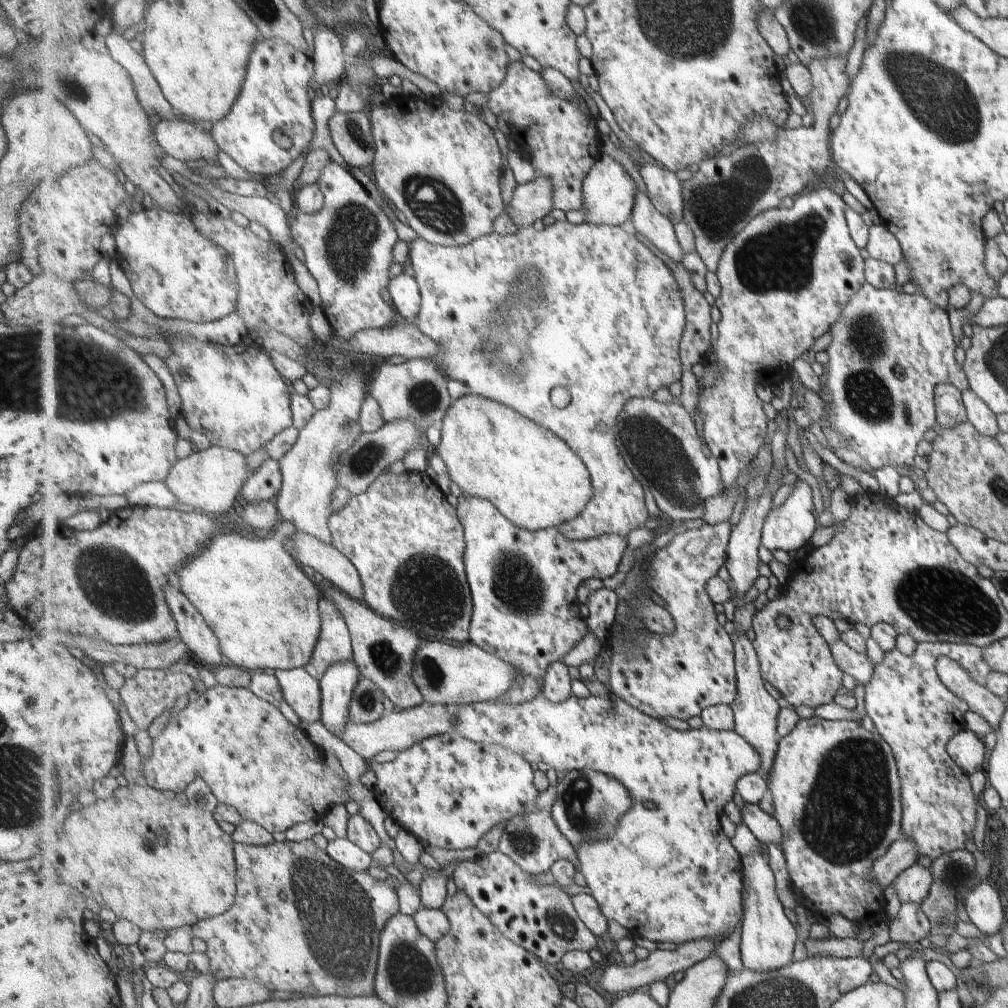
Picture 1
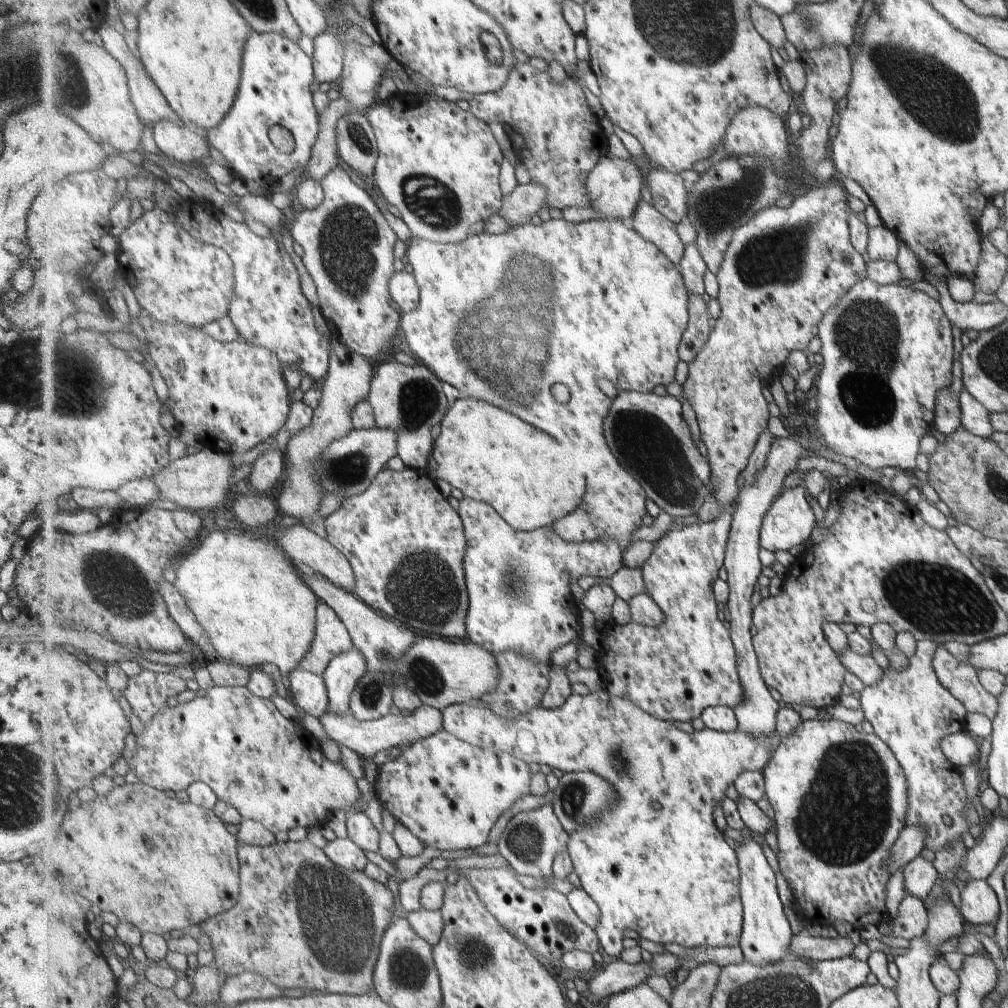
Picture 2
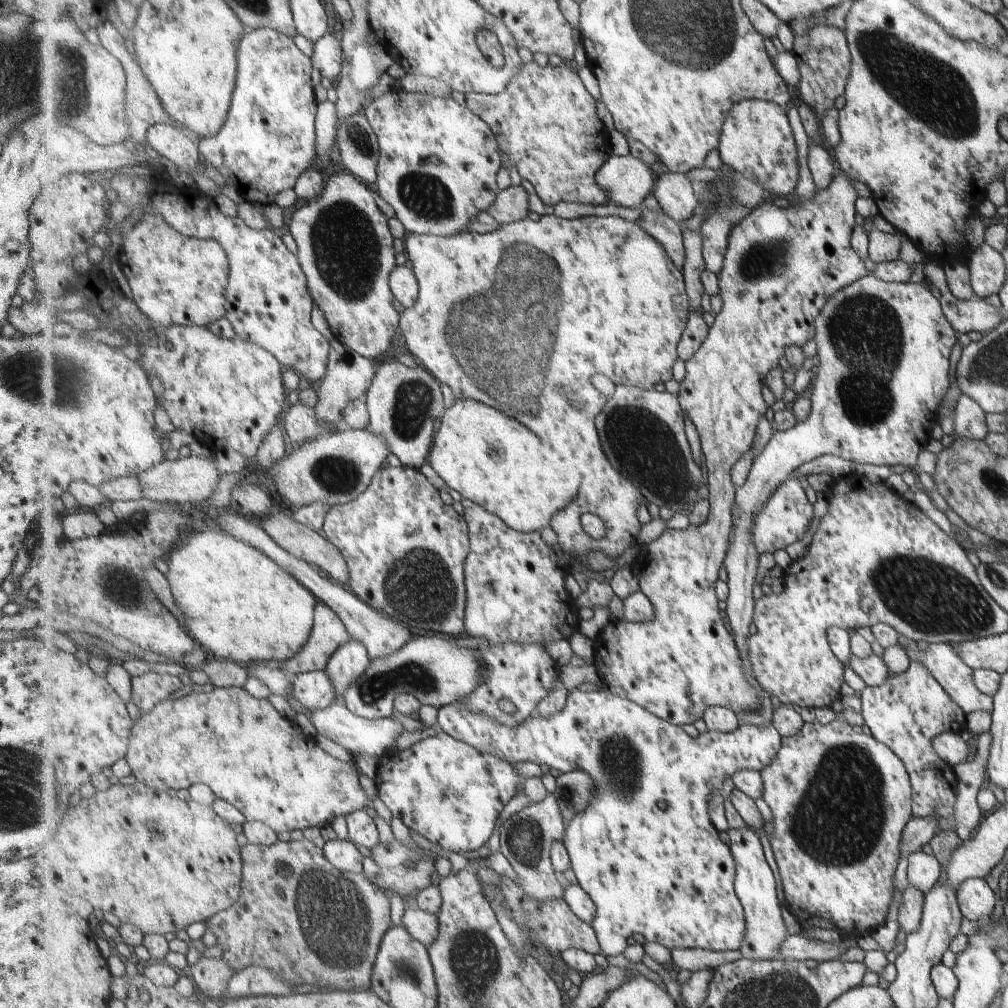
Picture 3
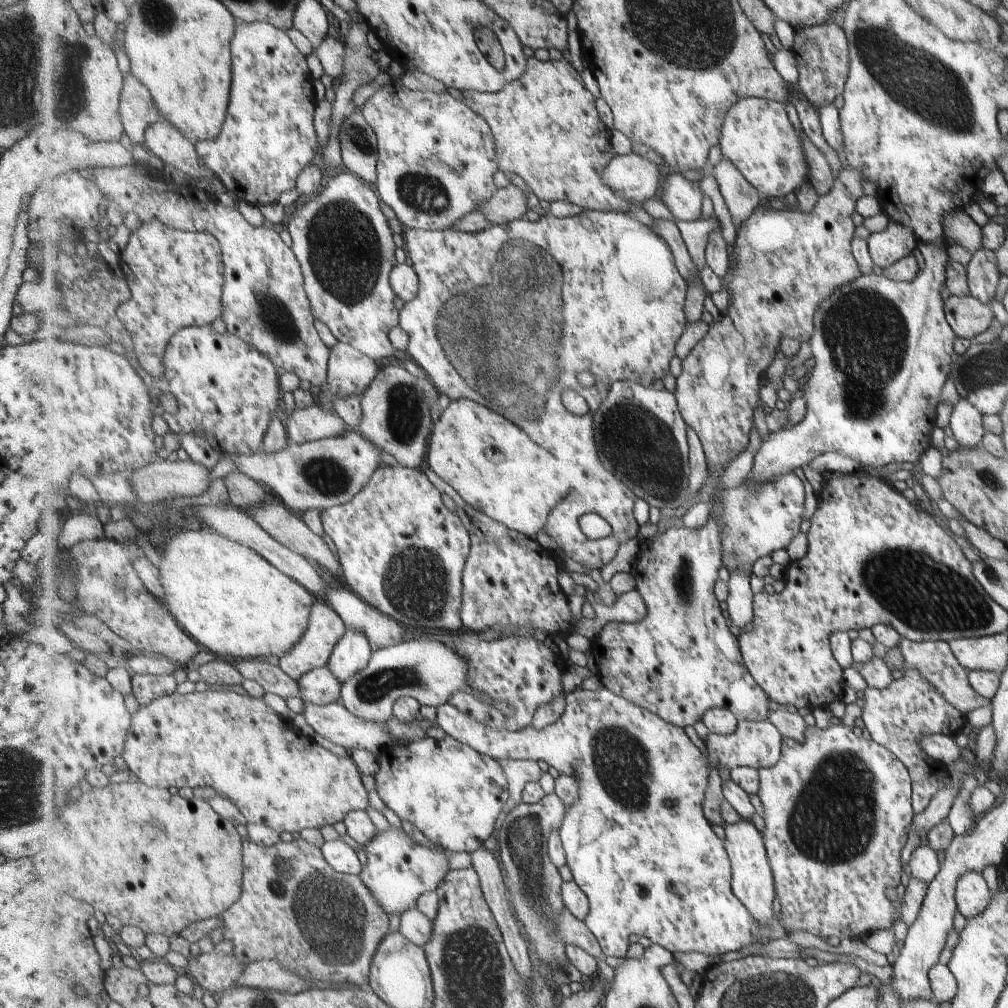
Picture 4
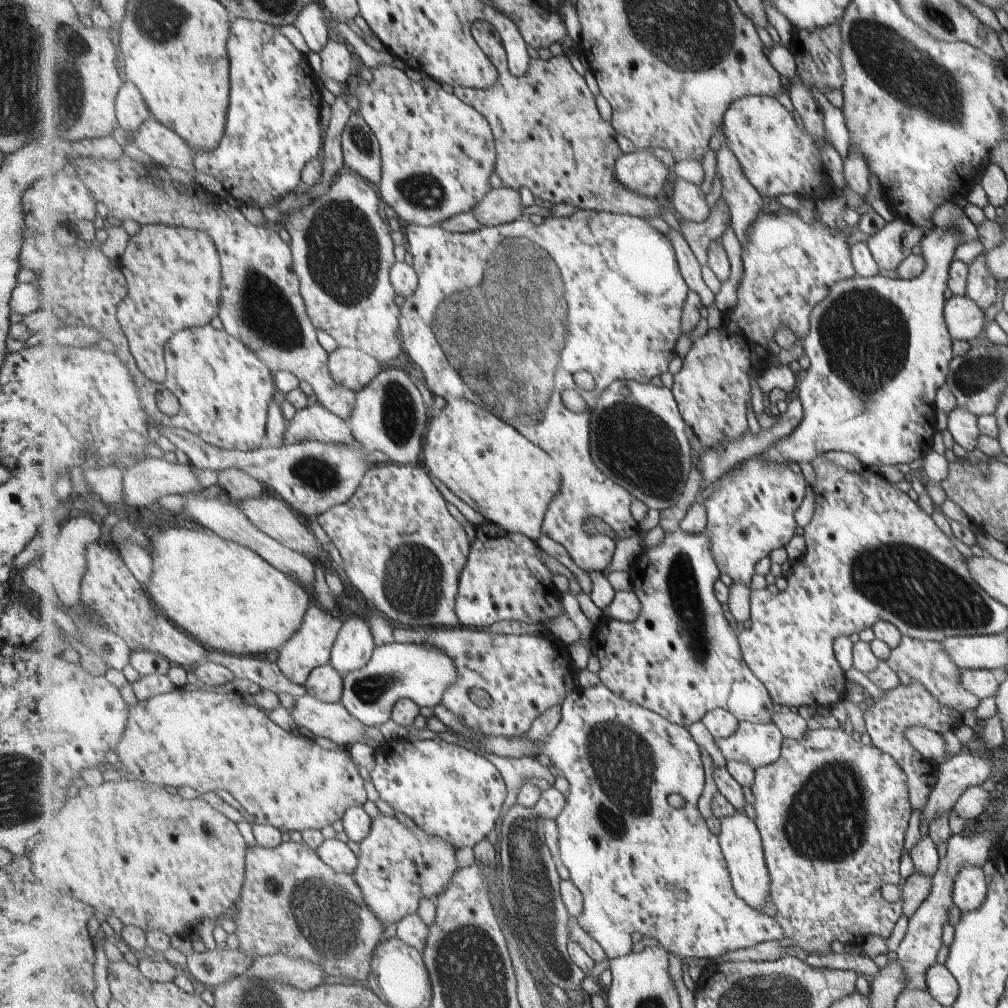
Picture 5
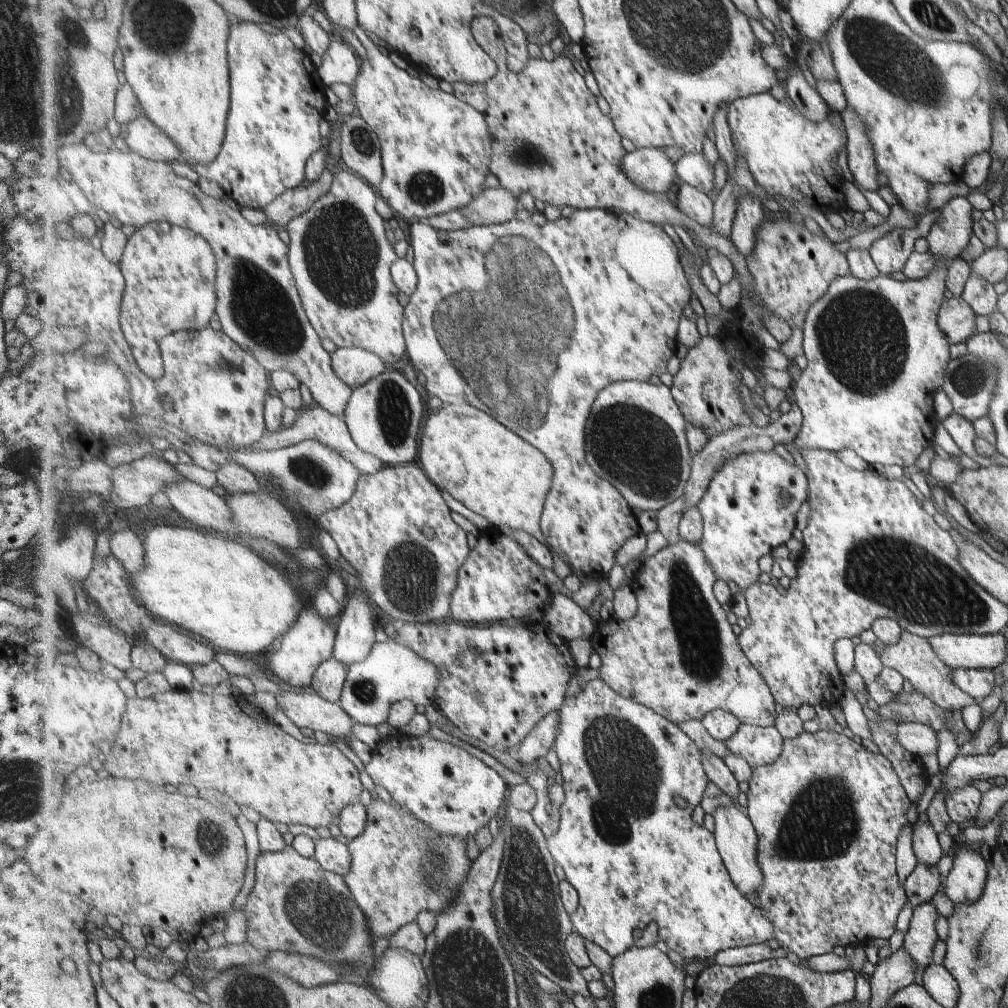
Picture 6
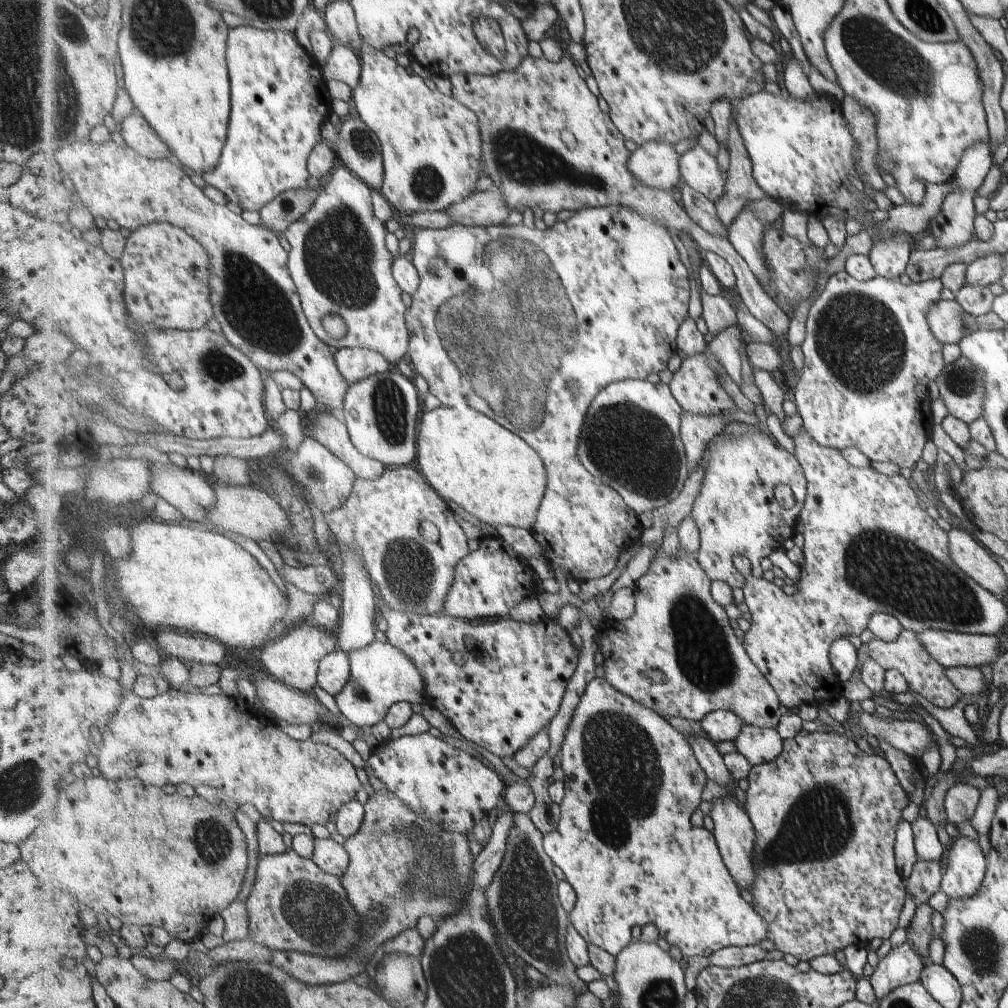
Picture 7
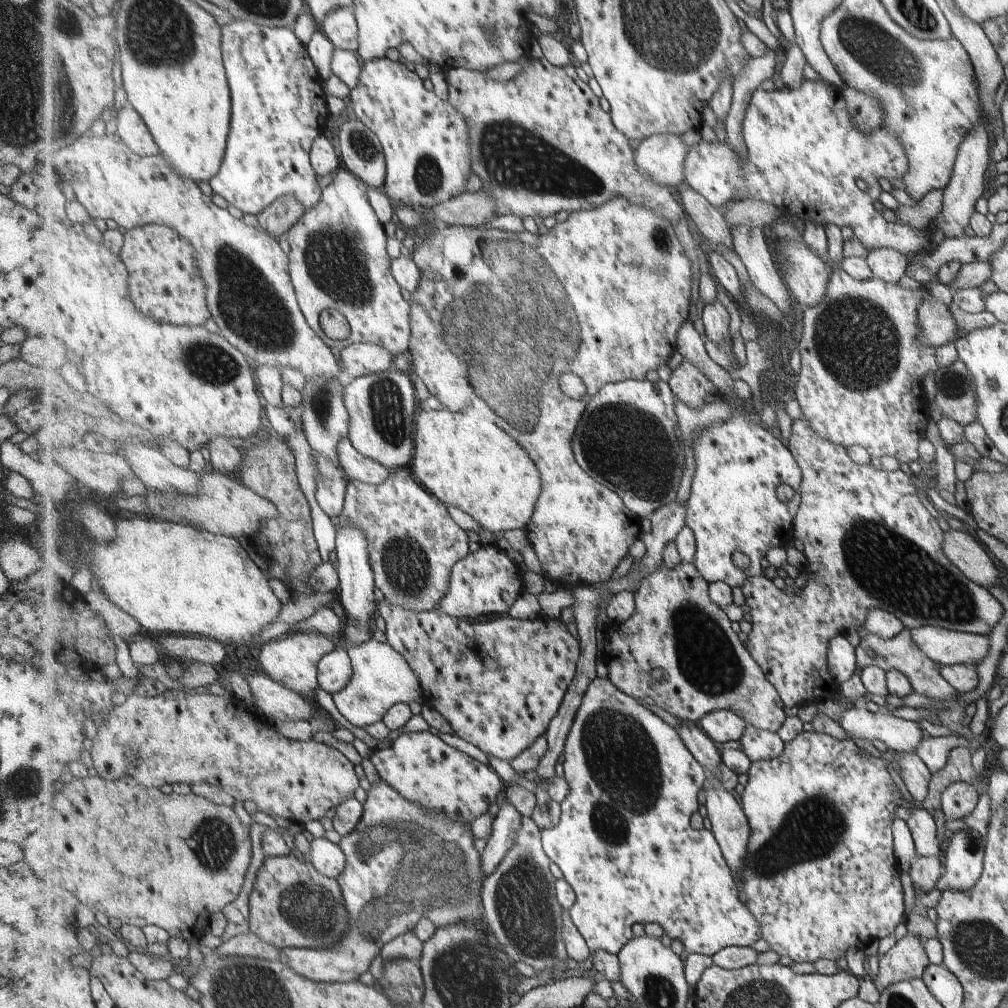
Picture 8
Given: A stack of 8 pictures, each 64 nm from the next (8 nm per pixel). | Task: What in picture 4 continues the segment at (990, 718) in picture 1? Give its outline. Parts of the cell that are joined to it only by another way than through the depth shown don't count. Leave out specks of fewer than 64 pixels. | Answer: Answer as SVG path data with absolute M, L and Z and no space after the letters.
M901 638L897 645L898 652L902 657L903 671L912 669L916 671L927 683L952 707L958 710L963 716L983 707L989 703L986 699L978 696L967 683L966 672L950 652L947 642L922 641L914 642Z

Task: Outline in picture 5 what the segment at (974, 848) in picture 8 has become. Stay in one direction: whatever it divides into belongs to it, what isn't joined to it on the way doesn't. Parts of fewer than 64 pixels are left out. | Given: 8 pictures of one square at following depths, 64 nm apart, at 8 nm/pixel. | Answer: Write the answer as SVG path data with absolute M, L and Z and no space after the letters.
M962 866L952 881L950 900L961 911L976 910L985 899L985 874L981 866Z

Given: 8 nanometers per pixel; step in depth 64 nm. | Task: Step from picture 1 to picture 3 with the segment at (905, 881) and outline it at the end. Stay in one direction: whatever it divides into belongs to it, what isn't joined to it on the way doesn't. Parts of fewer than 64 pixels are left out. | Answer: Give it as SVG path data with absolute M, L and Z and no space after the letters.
M921 850L913 852L906 867L907 886L919 890L921 896L925 896L937 882L941 872L940 866L933 855L925 854Z

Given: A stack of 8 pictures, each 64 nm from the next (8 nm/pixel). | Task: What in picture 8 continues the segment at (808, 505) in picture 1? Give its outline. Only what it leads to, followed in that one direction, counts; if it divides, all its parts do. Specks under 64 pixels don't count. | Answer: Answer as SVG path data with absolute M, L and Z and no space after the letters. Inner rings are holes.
M732 399L726 401L733 408L733 416L725 424L723 422L711 424L711 428L701 430L697 442L693 444L697 470L692 478L686 524L689 524L695 532L697 550L694 563L697 570L703 574L703 578L709 583L723 581L735 588L735 586L743 586L749 576L763 574L761 560L765 558L767 550L777 547L787 550L787 544L793 541L795 537L794 520L803 500L805 478L803 478L803 470L791 450L783 446L761 424L757 424L753 418L749 418L748 403L744 404ZM781 484L788 484L794 490L794 497L789 502L783 502L777 494L777 488ZM735 552L742 552L748 556L750 559L748 569L741 570L735 566L735 562L733 562Z

